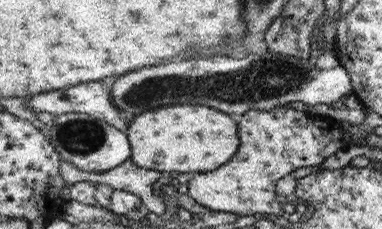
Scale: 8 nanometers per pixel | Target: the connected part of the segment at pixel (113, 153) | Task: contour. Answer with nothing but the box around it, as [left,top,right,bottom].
[51,113,132,173]

